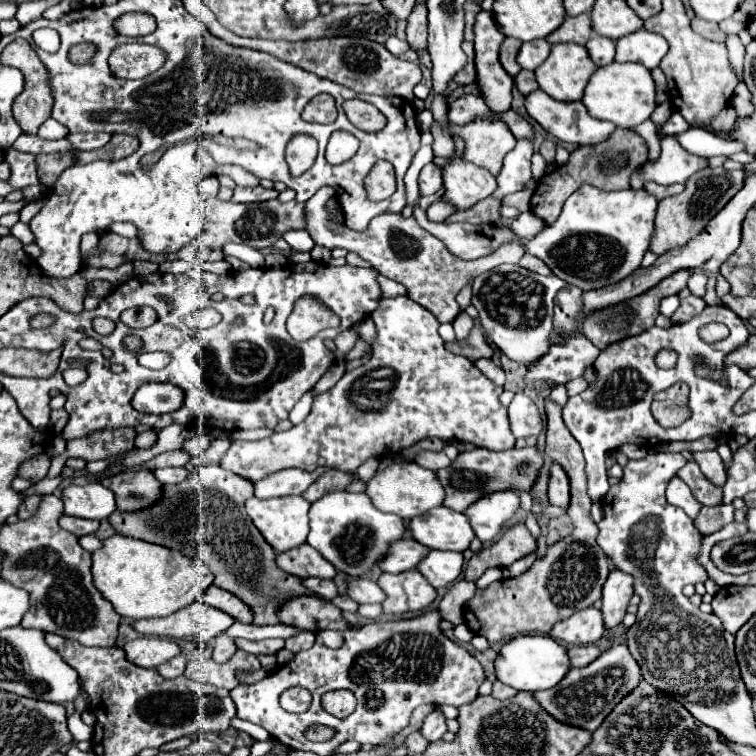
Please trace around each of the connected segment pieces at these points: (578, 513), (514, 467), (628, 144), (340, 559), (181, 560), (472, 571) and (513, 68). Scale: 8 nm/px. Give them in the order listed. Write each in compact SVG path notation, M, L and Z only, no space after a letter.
M545 402L547 410L547 448L545 454L563 466L571 480L571 504L569 518L573 520L573 532L555 544L547 546L543 558L517 578L507 578L477 590L475 596L465 604L465 623L473 634L485 636L491 644L509 640L521 634L543 634L547 636L551 626L571 614L593 606L601 598L601 588L609 576L609 562L597 544L597 524L591 520L591 498L587 498L587 474L585 458L579 442L571 436L561 418L561 408L553 402Z
M475 448L471 452L461 452L457 460L451 462L449 468L443 468L437 472L443 488L445 488L445 502L443 506L465 512L473 502L479 498L501 492L501 490L513 490L529 492L539 476L539 470L543 468L543 454L535 448L511 448L503 452L491 452L483 448Z
M617 128L607 142L601 142L599 146L579 146L571 152L569 162L563 166L557 166L553 172L545 174L537 190L531 198L531 212L539 218L543 218L547 224L553 224L555 218L559 218L563 202L583 184L597 186L599 190L625 190L629 188L629 178L637 170L637 166L643 166L647 162L647 142L635 132Z
M343 490L325 494L323 498L311 504L309 518L311 518L311 532L307 536L307 544L313 546L323 558L327 558L339 572L345 572L351 578L361 578L367 572L371 572L377 566L379 558L387 554L389 544L401 540L407 532L403 518L377 510L365 492L355 494Z
M113 534L103 542L103 548L93 552L93 578L97 590L113 604L115 612L119 612L123 618L155 618L155 616L169 616L191 602L195 602L211 584L213 584L213 574L209 568L199 562L197 558L187 558L179 554L179 550L167 550L165 546L155 546L151 542L143 542L137 538Z
M523 522L511 526L495 544L487 546L485 550L479 550L467 564L465 578L467 580L477 580L487 568L499 566L505 568L513 564L515 560L531 554L537 548L535 538L527 530Z
M505 38L503 46L501 46L499 60L501 60L503 68L507 70L507 74L511 74L511 76L519 74L519 70L521 70L519 62L515 60L515 58L517 58L517 52L519 52L519 48L521 48L521 44L523 44L523 42L519 42L517 38Z

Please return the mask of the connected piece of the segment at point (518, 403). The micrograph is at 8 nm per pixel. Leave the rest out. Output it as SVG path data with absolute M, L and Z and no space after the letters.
M515 394L513 402L509 404L509 420L511 420L511 430L515 438L525 438L525 436L537 436L543 430L543 420L539 414L539 408L531 398L525 394Z

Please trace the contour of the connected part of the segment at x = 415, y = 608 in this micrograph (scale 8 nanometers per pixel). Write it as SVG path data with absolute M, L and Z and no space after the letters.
M419 570L381 574L377 584L387 594L387 600L383 602L385 614L419 612L437 598L435 588L429 586L429 582L423 578L423 574L419 574Z

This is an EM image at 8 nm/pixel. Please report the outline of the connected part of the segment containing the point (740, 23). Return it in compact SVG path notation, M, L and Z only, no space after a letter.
M739 10L732 17L722 21L719 28L725 34L738 34L748 23L748 18Z

